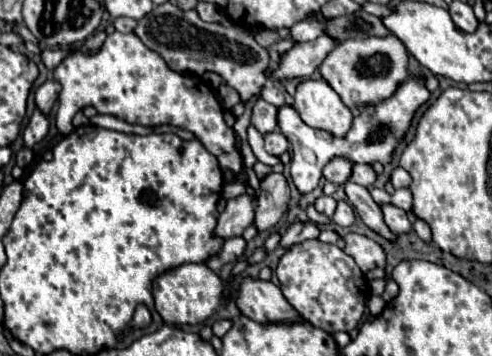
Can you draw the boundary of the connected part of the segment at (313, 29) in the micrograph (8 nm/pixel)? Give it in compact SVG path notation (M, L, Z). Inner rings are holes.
M321 18L320 20L303 20L296 23L290 28L290 34L294 42L303 43L307 41L313 41L319 35L323 34L323 27L326 19Z

